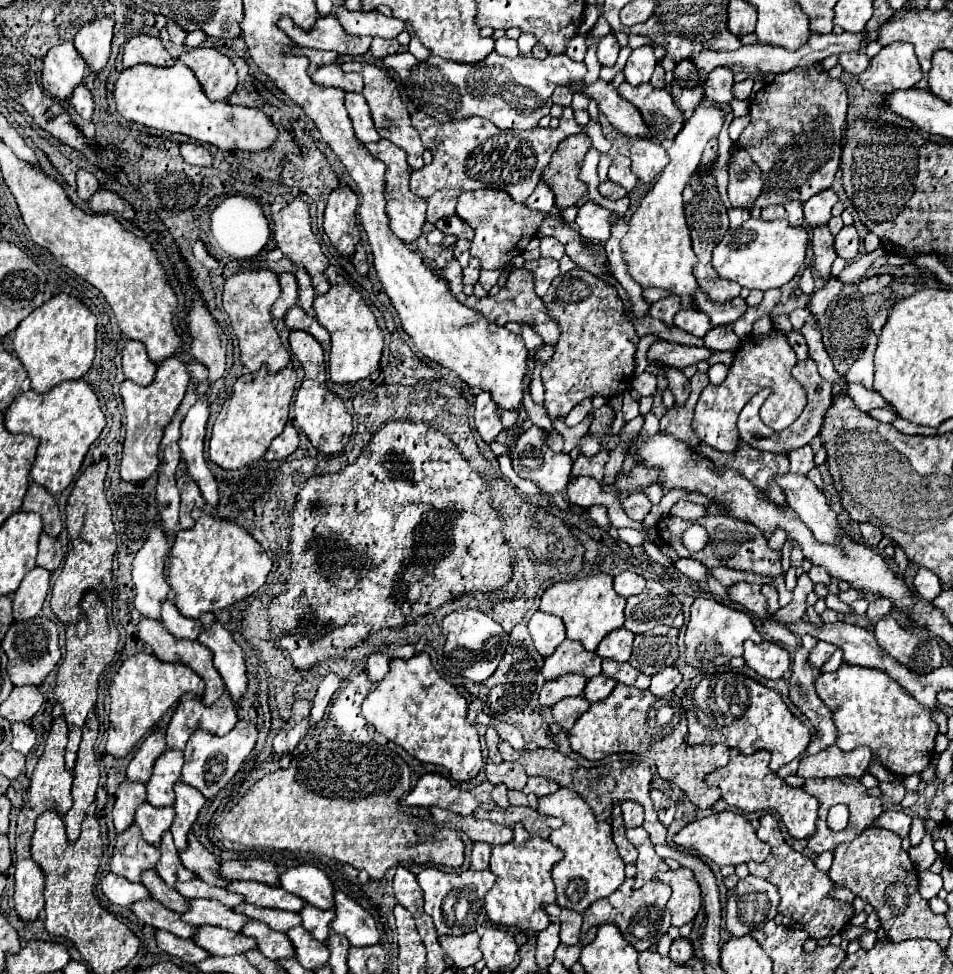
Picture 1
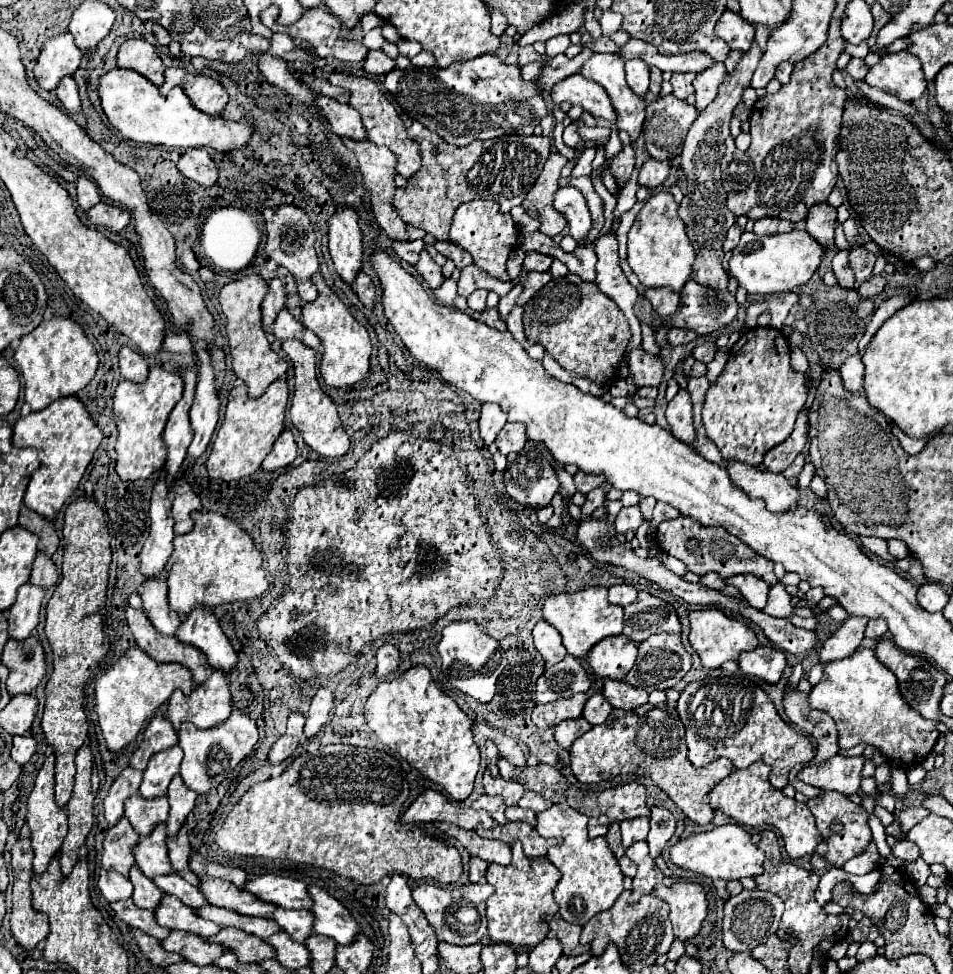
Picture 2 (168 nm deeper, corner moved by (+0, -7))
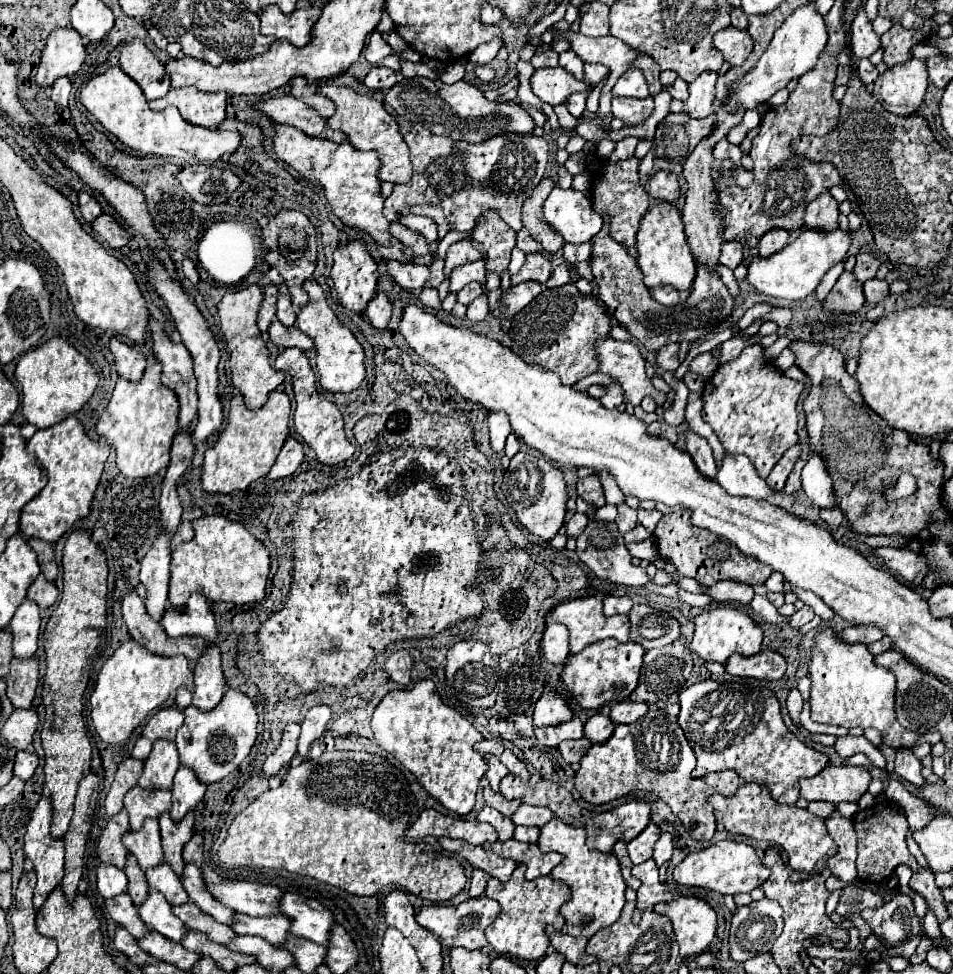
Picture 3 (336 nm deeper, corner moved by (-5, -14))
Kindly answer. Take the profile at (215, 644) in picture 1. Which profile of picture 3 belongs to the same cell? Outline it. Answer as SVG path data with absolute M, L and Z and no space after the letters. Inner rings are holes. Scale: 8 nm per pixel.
M193 594L183 610L169 608L163 616L161 626L165 628L169 638L197 636L203 638L207 646L215 646L219 642L215 616L203 594Z

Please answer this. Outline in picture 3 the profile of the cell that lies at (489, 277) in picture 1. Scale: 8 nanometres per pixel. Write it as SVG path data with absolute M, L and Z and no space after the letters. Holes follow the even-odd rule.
M481 294L479 298L475 298L475 302L471 302L467 306L467 318L473 320L473 322L479 322L479 320L485 320L489 308L487 308L487 294Z

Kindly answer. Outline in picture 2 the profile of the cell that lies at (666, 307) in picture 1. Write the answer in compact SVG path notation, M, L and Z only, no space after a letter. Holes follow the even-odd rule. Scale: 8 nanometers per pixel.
M656 287L656 289L646 289L644 295L650 299L650 303L654 305L654 311L658 313L658 317L668 319L676 309L678 309L678 293L670 291L668 287Z

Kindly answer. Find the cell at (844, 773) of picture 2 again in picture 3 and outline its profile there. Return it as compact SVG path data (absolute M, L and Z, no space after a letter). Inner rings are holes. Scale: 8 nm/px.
M827 766L813 778L801 778L801 796L805 800L857 802L869 788L871 774L863 766Z

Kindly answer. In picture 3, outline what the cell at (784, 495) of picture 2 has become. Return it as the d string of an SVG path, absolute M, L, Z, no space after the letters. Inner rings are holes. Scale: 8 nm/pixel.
M725 454L723 466L717 472L717 482L725 492L753 500L767 500L775 494L743 454Z

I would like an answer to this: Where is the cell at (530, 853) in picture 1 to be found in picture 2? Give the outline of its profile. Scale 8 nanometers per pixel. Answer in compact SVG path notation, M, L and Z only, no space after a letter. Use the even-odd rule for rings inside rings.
M522 843L512 845L512 863L508 867L492 863L486 873L486 881L496 889L486 901L488 935L492 943L506 943L516 947L534 947L550 931L544 915L556 915L558 905L552 899L552 891L560 879L560 871L546 859L528 859L522 851Z

